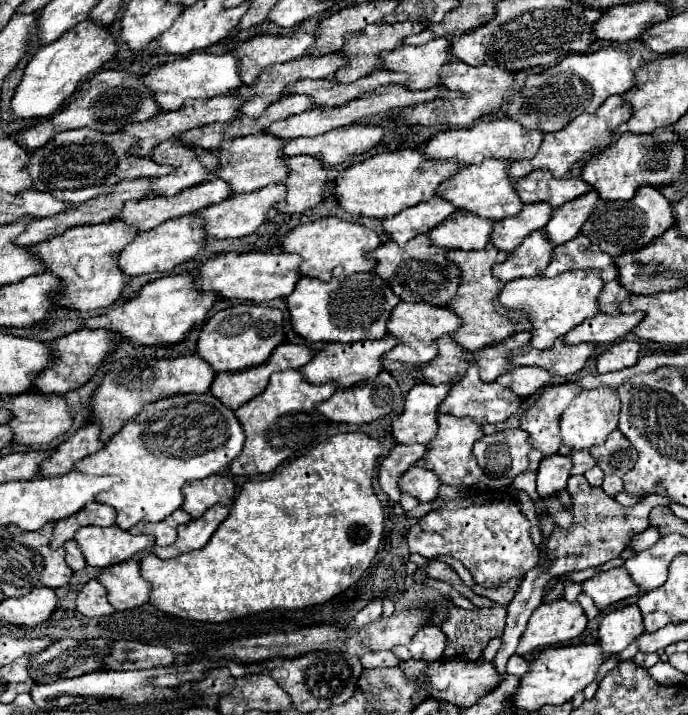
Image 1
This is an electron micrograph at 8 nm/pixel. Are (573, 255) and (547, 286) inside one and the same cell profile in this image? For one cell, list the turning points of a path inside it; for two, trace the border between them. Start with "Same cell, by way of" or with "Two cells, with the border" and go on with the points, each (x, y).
Two cells, with the border (539, 276), (555, 277), (556, 275), (563, 273), (564, 271), (598, 270), (600, 271), (600, 277), (604, 280), (605, 284)

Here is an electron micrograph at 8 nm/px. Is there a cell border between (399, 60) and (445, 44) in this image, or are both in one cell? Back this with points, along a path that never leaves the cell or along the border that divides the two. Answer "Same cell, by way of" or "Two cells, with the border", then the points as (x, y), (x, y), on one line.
Same cell, by way of (423, 62)

